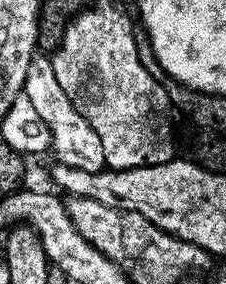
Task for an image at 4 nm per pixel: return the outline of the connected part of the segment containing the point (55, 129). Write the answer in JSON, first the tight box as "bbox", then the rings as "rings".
{"bbox":[22,57,105,174],"rings":[[[33,57],[30,68],[26,72],[22,92],[30,98],[35,111],[42,116],[42,120],[49,128],[52,137],[50,150],[52,154],[56,153],[55,161],[59,165],[80,168],[82,172],[91,174],[105,169],[102,140],[98,140],[98,132],[94,132],[94,128],[90,128],[88,121],[74,108],[74,104],[70,104],[70,96],[62,92],[62,84],[58,84],[58,76],[54,76],[51,57]]]}

